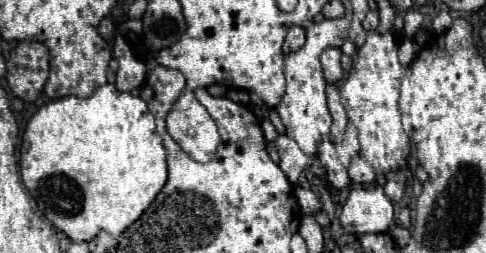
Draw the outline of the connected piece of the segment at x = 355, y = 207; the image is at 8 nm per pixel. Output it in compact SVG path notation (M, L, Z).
M375 187L373 191L351 189L339 221L351 235L383 233L393 221L393 203L381 187Z

